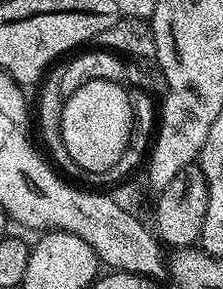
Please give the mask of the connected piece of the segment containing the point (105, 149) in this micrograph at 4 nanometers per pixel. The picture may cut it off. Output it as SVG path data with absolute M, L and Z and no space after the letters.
M90 80L63 99L59 141L64 142L70 160L85 175L106 173L127 150L133 121L127 89L119 82Z

